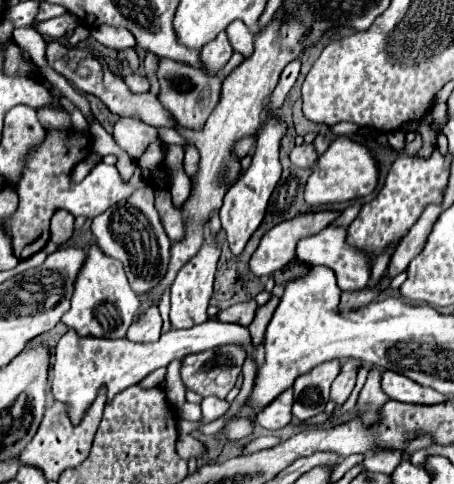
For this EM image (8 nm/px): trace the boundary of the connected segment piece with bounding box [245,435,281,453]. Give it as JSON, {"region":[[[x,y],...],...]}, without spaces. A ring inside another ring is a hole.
{"region":[[[271,435],[259,437],[249,442],[246,446],[245,453],[254,453],[262,449],[271,448],[280,444],[280,442],[281,441],[279,438]]]}

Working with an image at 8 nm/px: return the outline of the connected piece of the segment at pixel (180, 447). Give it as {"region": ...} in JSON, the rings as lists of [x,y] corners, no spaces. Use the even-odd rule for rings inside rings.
{"region":[[[180,435],[176,448],[180,457],[185,460],[207,453],[207,448],[192,435]]]}

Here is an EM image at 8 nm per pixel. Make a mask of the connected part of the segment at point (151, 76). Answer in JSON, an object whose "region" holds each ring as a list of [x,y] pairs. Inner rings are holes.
{"region":[[[146,52],[146,56],[144,56],[144,72],[146,72],[146,78],[150,82],[150,92],[154,96],[158,96],[158,92],[160,92],[160,84],[158,84],[158,76],[156,76],[158,60],[160,60],[160,56],[156,56],[152,52]]]}

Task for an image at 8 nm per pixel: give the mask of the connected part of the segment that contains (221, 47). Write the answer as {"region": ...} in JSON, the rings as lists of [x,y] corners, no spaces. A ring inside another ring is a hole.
{"region":[[[220,32],[220,36],[216,36],[216,40],[212,44],[206,44],[202,50],[200,50],[200,60],[202,64],[206,66],[206,74],[218,74],[224,64],[230,60],[232,56],[232,46],[228,42],[228,36],[226,32]]]}

